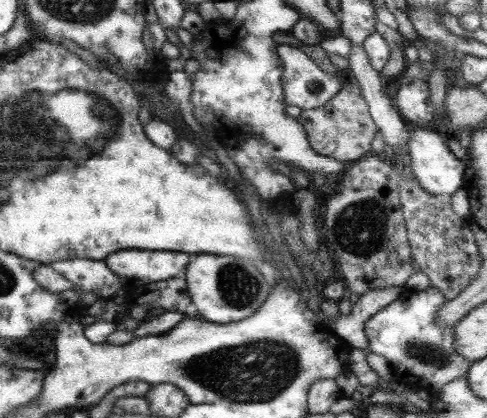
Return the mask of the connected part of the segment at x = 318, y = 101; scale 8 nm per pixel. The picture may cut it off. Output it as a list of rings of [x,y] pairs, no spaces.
[[[289,39],[285,43],[276,43],[274,49],[282,66],[280,83],[284,92],[284,105],[296,105],[301,110],[322,107],[341,90],[343,85],[338,81],[338,75],[334,77],[324,72],[304,51],[300,51],[298,44]]]

